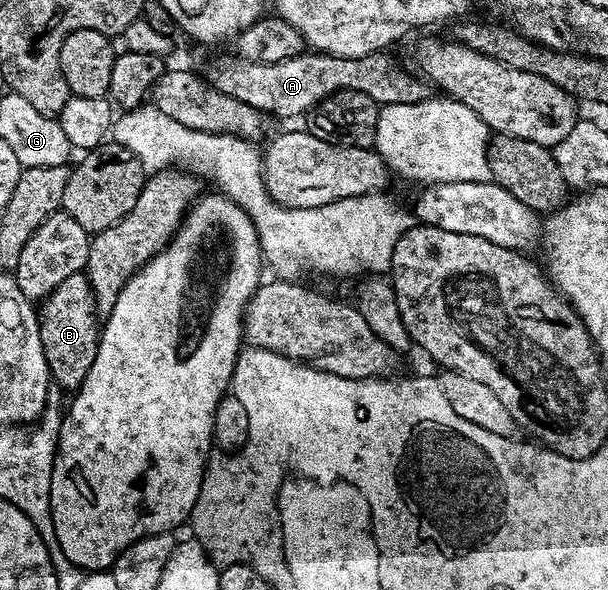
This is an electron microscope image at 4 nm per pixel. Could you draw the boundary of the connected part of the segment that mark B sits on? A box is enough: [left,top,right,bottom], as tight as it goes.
[39,273,101,393]

